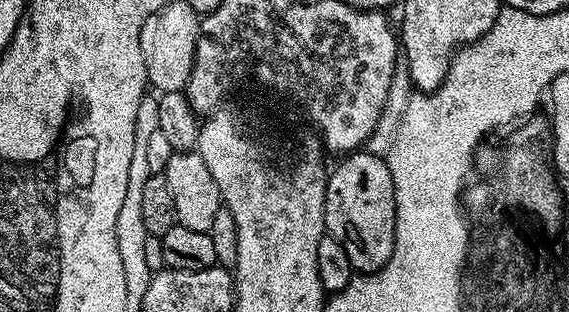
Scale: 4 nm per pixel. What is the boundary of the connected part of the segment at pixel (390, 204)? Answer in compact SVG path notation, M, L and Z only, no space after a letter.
M353 151L336 165L336 170L328 173L326 183L326 203L324 204L324 227L327 236L338 239L346 250L353 270L357 274L378 272L390 259L394 251L394 227L396 226L396 200L394 199L394 179L390 175L387 160L367 151Z

